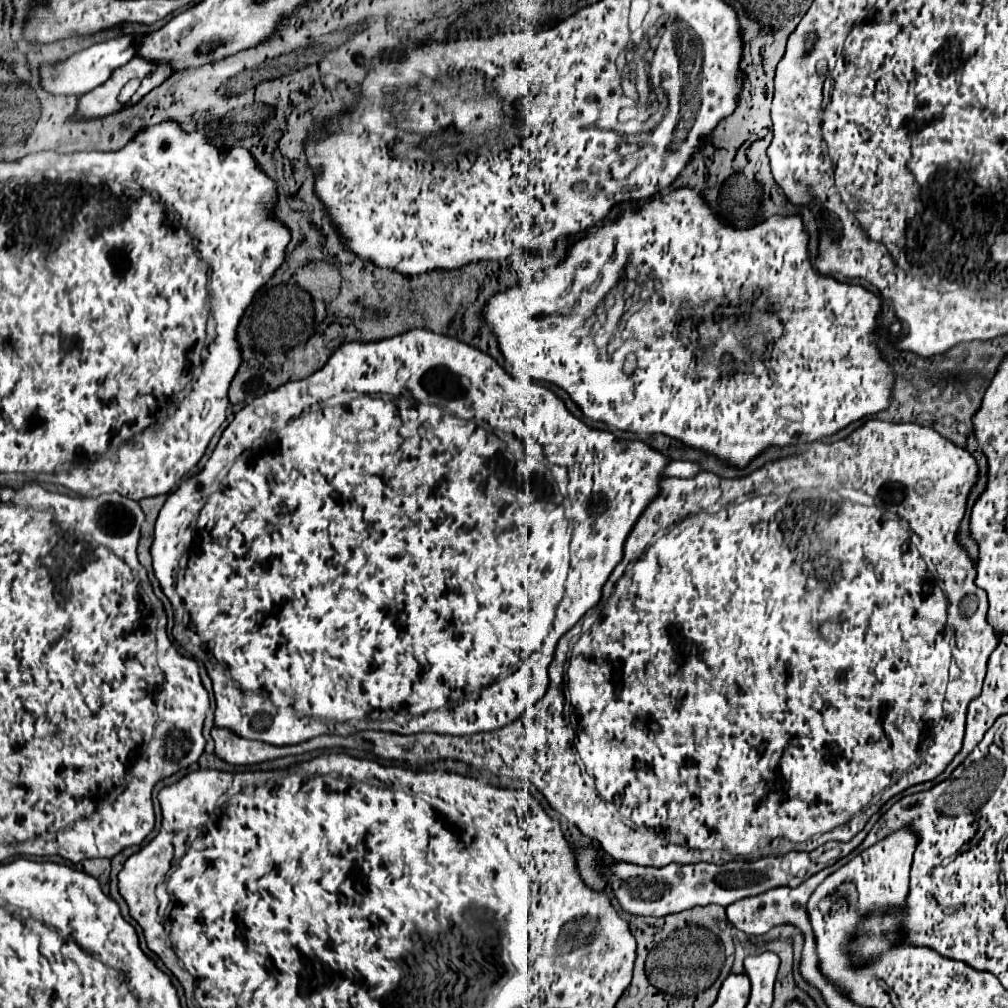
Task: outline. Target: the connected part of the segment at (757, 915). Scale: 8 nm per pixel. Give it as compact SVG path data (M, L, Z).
M823 869L821 873L809 877L807 881L803 881L799 887L795 889L785 889L785 887L777 887L771 889L769 893L757 895L757 897L747 897L741 901L735 901L733 905L727 907L727 917L729 921L743 933L751 933L751 935L763 935L767 933L771 927L777 925L793 925L799 929L799 933L803 935L803 939L807 941L811 937L811 925L805 913L805 903L811 897L811 893L817 889L817 885L823 881L823 877L827 877L827 869Z

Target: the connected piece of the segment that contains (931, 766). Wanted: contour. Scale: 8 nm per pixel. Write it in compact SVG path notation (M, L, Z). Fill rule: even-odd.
M867 421L861 429L853 431L847 439L825 445L825 443L809 443L805 451L797 457L779 459L767 463L765 467L753 471L747 477L739 479L721 479L713 473L697 473L689 479L665 479L661 481L661 495L657 495L647 509L633 525L624 546L623 560L633 560L635 565L619 577L611 597L603 605L599 619L591 625L587 633L583 633L573 645L573 653L567 669L567 685L571 695L571 705L579 715L579 731L575 739L575 729L563 717L565 705L564 676L565 659L569 651L567 637L561 639L555 651L555 659L549 667L550 680L545 695L533 706L513 721L511 725L477 733L469 737L445 737L437 733L417 733L417 735L397 735L385 731L359 731L349 737L341 735L323 735L299 745L267 745L261 741L245 739L231 729L215 727L211 737L215 741L215 753L231 765L253 765L263 763L267 759L277 759L285 755L301 755L315 749L359 749L375 753L383 759L405 761L409 767L417 767L423 763L433 763L437 759L459 759L465 761L479 771L491 771L495 775L513 777L531 781L549 801L549 805L559 811L569 823L577 825L583 835L597 839L601 847L613 855L617 861L627 861L645 867L665 867L671 861L677 861L677 849L687 845L685 849L711 849L711 851L727 851L731 860L754 861L761 857L784 855L787 851L813 851L827 841L849 841L853 839L869 821L873 813L879 811L883 803L887 803L897 793L905 791L911 785L933 781L939 773L945 771L949 761L961 751L963 733L965 733L965 713L967 705L977 693L981 693L983 679L987 675L989 655L999 645L999 635L987 621L987 593L975 585L975 567L965 549L957 543L957 531L961 519L965 515L967 497L977 483L979 467L977 461L965 449L953 445L949 439L941 437L937 431L929 427L919 427L915 423L885 423L885 421ZM841 487L851 487L871 495L875 501L859 499L859 493L845 493ZM889 513L897 513L917 537L895 535L893 517ZM955 629L955 647L951 659L951 635ZM577 751L587 767L587 773L595 779L595 785L585 781L581 775L581 767L577 763Z

